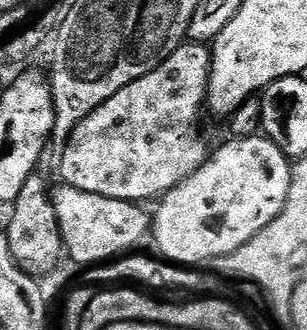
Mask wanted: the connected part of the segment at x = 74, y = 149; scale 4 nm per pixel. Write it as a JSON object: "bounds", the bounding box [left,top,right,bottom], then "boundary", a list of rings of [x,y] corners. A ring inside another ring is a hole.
{"bounds":[61,41,211,204],"boundary":[[[187,41],[176,49],[176,53],[172,53],[172,57],[168,57],[168,61],[164,61],[159,67],[152,69],[152,73],[140,77],[140,81],[132,81],[132,85],[124,85],[124,89],[120,89],[120,93],[116,93],[116,97],[108,97],[108,101],[104,101],[104,105],[100,105],[92,114],[88,117],[84,117],[84,121],[80,121],[80,125],[76,125],[72,137],[66,142],[65,147],[61,150],[61,182],[65,184],[65,186],[75,187],[84,193],[96,193],[100,197],[108,197],[109,199],[119,199],[120,201],[141,204],[143,201],[146,201],[142,199],[155,198],[154,200],[157,200],[159,197],[166,195],[172,188],[180,185],[192,173],[196,173],[196,169],[200,169],[208,158],[206,143],[202,140],[201,133],[198,132],[198,122],[202,119],[202,107],[204,111],[210,93],[211,54],[211,48],[207,46],[207,44]]]}

